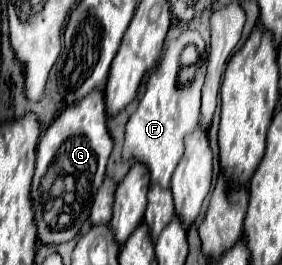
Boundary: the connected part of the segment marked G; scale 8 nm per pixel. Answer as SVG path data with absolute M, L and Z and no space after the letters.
M95 90L81 102L67 106L39 142L37 168L31 186L37 236L41 244L69 242L89 218L93 196L103 184L107 160L113 150L113 140L107 130L103 92Z

